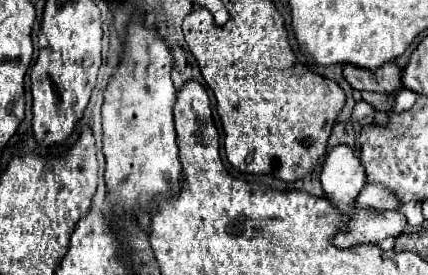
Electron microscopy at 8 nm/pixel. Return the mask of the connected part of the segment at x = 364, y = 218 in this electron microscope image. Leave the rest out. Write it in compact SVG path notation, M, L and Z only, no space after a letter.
M375 208L355 210L347 234L339 234L335 238L335 244L339 248L347 248L359 242L381 242L385 238L401 236L405 226L407 220L399 212L383 212Z

